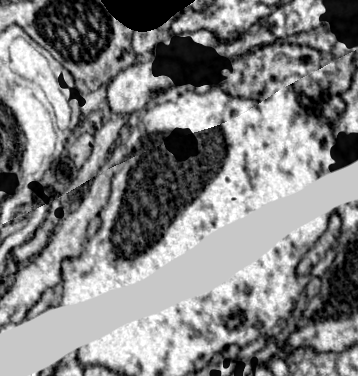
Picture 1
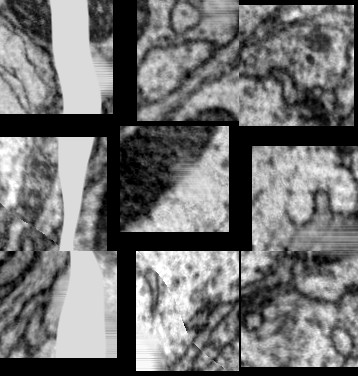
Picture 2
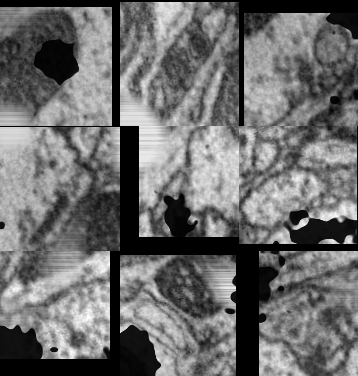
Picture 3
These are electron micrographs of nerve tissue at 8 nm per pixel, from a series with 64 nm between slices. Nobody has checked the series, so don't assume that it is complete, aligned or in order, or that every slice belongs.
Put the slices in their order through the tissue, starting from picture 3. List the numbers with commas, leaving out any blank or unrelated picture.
3, 1, 2

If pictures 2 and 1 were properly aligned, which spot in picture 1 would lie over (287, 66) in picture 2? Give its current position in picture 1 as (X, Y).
(267, 83)

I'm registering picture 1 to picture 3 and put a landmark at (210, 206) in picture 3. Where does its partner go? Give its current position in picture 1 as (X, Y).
(98, 364)

